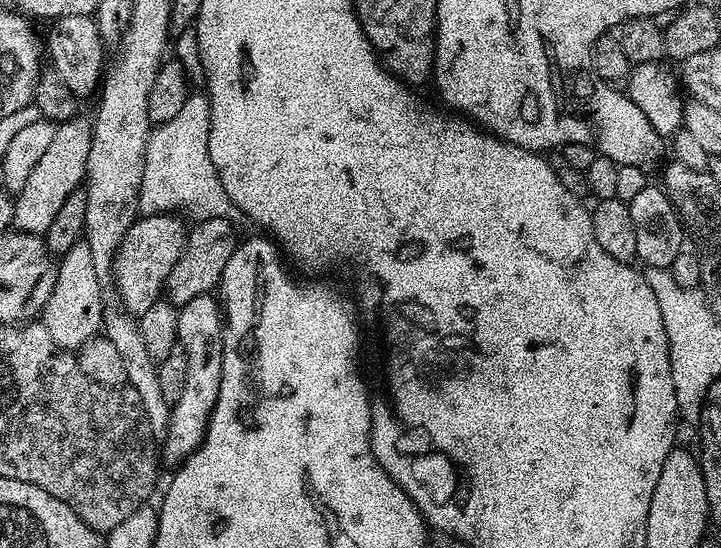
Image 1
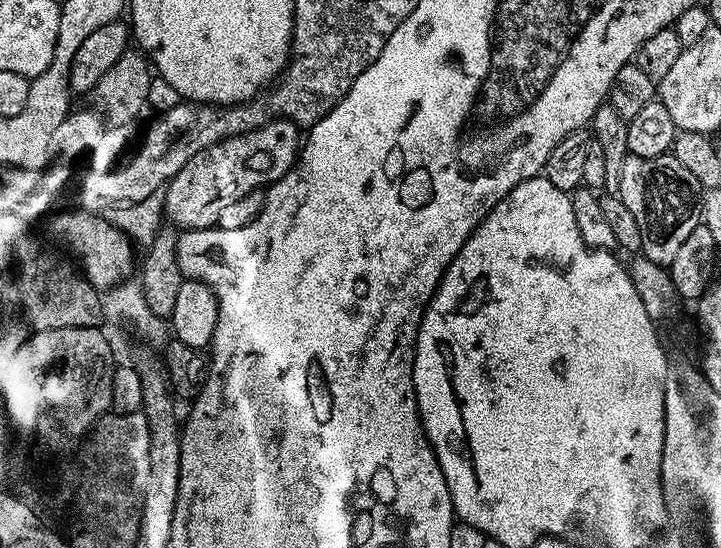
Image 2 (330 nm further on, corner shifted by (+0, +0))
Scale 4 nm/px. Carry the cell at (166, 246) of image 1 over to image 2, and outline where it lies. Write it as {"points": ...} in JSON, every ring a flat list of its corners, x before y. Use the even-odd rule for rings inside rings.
{"points":[[282,119,271,120,261,128,206,146,206,150,194,154,194,158,190,158,164,188,165,217,169,221,172,219,180,230,215,226,218,213,226,205,242,198,242,194,250,194,282,179,296,163,301,144,297,125]]}

